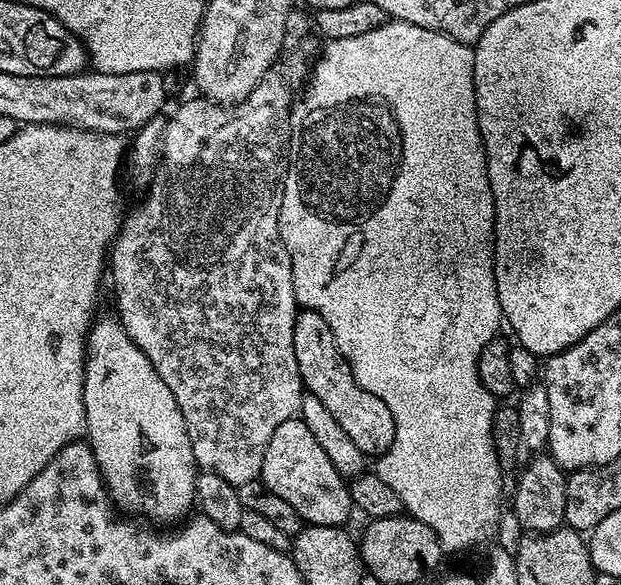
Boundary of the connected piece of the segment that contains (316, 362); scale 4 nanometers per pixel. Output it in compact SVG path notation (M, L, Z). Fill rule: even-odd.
M301 309L297 315L295 331L295 363L299 363L299 375L305 392L315 395L327 407L332 418L343 427L343 432L365 453L366 458L380 459L393 444L393 412L387 411L387 403L371 391L363 391L353 377L345 358L337 351L337 338L329 335L326 321L310 309Z

